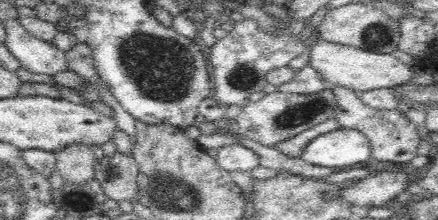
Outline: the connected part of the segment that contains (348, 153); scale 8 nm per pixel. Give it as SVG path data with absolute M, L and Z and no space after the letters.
M343 127L311 140L299 157L313 166L344 170L369 160L371 147L361 132Z

